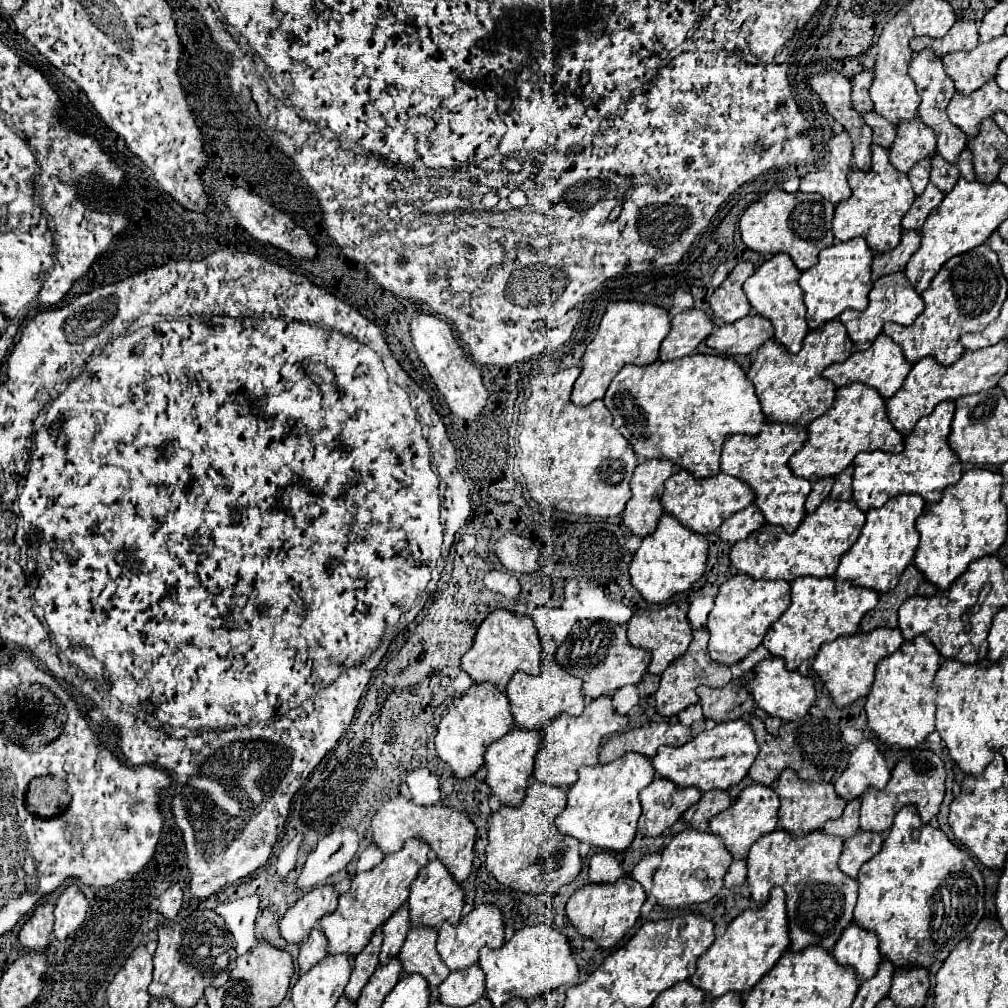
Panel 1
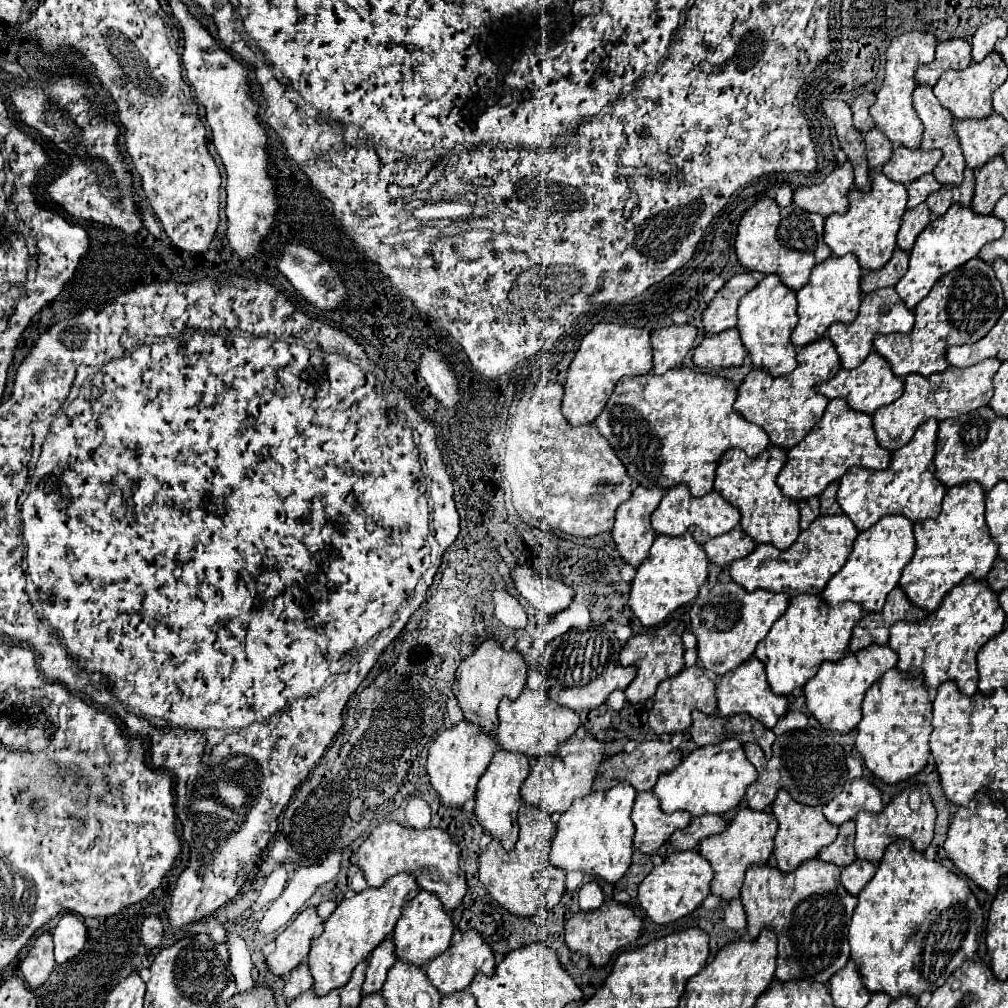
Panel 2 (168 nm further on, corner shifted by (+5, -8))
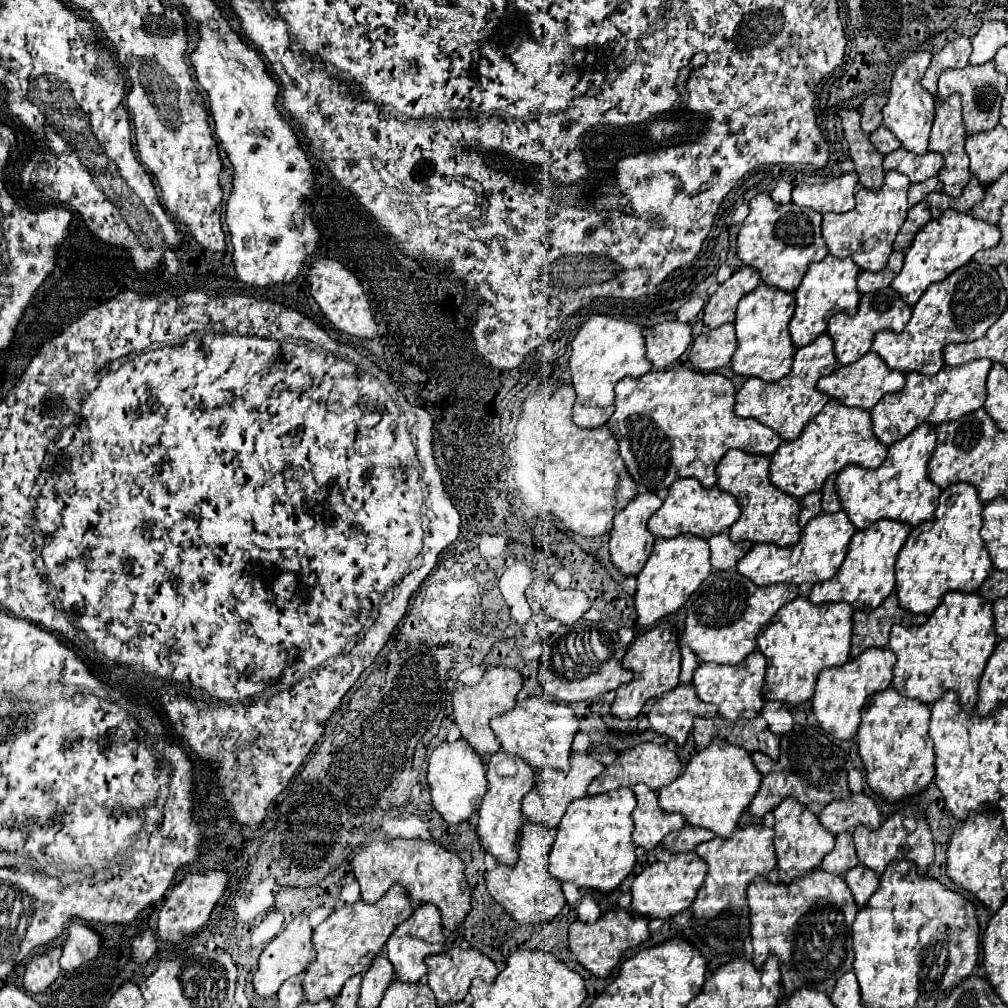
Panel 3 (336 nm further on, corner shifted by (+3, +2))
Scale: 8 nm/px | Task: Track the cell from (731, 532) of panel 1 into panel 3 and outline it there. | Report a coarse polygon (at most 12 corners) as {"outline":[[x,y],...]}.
{"outline":[[727,533],[709,539],[713,571],[735,569],[751,541],[733,543]]}

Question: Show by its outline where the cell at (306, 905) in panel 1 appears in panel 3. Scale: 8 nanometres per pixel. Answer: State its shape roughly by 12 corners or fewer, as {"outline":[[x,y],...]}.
{"outline":[[299,915],[265,947],[253,989],[277,995],[315,961],[309,917]]}

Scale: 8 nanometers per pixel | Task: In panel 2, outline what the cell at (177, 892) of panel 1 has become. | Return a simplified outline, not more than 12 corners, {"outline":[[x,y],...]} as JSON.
{"outline":[[159,915],[143,921],[141,939],[147,949],[157,947],[163,937]]}

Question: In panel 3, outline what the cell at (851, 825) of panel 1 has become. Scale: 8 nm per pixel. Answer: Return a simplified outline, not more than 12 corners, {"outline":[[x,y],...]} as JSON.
{"outline":[[851,833],[837,835],[821,869],[845,875],[857,867]]}

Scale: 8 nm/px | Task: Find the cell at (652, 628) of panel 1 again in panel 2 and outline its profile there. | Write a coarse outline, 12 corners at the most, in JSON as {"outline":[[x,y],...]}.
{"outline":[[671,619],[633,635],[621,665],[637,677],[625,689],[631,703],[655,695],[683,663],[685,623]]}

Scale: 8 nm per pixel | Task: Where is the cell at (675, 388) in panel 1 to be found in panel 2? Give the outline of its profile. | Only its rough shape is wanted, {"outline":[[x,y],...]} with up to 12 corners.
{"outline":[[625,377],[595,425],[639,485],[713,489],[765,431],[729,379]]}

